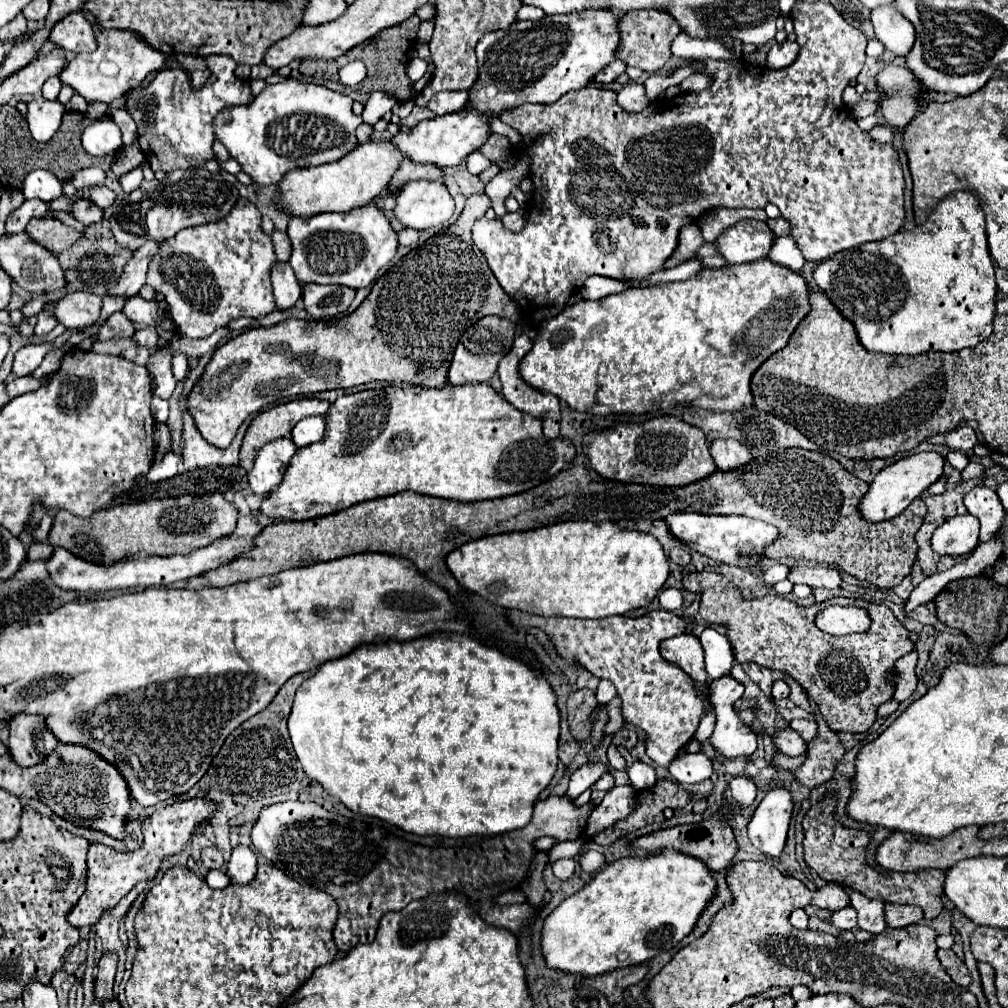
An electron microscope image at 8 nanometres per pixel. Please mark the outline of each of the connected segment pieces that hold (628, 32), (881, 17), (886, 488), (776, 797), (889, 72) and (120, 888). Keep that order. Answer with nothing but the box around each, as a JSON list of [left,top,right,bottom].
[[618,10,680,72],[870,4,916,56],[858,452,944,522],[748,788,792,858],[876,62,924,130],[68,798,216,928]]

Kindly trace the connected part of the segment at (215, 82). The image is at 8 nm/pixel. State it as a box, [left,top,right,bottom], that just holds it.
[126,56,254,172]

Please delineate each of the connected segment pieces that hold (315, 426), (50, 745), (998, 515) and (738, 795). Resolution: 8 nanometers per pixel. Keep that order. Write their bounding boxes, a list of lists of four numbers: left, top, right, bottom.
[[292,416,326,448],[10,714,58,768],[964,484,1006,542],[730,776,756,806]]

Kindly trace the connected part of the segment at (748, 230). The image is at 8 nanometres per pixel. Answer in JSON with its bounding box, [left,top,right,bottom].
[716,220,776,264]

